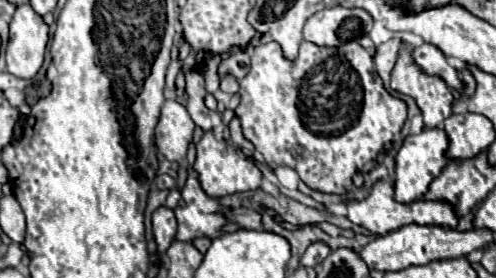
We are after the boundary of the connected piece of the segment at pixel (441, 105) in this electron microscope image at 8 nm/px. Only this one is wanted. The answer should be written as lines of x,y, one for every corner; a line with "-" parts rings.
409,48
399,54
391,74
391,90
411,96
419,106
425,128
439,128
453,114
453,92
443,80
427,76
413,64

